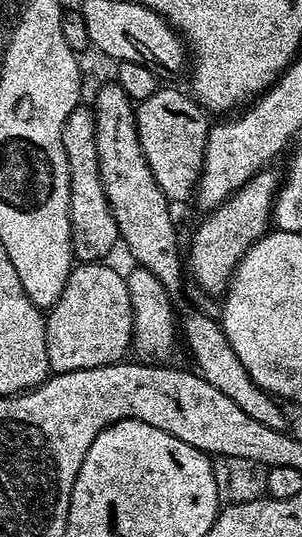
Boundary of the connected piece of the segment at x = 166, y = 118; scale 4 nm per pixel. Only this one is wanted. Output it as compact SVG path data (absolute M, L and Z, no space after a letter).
M160 86L154 94L150 94L150 98L139 101L134 108L142 154L146 154L150 174L154 174L154 182L158 182L169 202L191 201L196 185L200 183L200 175L204 173L210 120L195 99L184 92Z

